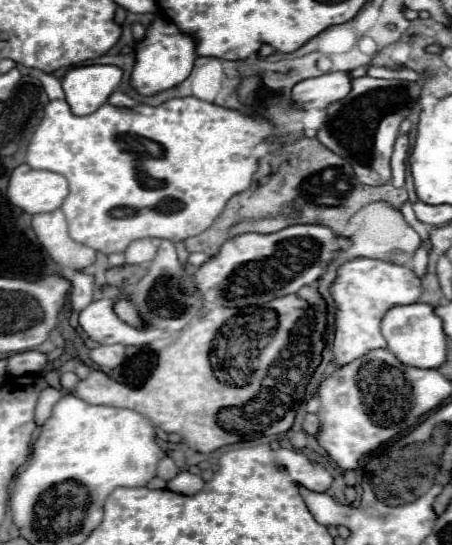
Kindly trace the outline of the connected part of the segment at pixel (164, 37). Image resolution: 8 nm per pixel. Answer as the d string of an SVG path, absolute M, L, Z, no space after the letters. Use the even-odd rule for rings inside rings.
M156 17L156 21L146 31L148 31L146 39L136 45L136 65L132 71L132 87L140 95L154 95L176 87L190 75L196 59L196 43L192 37L180 33L180 29L172 21L164 21L162 17Z

